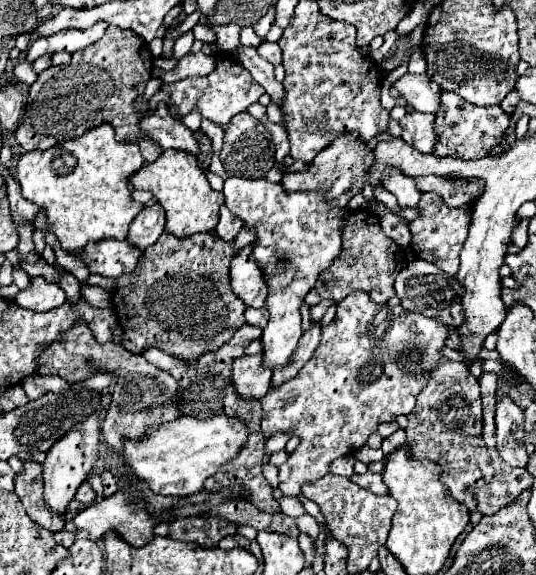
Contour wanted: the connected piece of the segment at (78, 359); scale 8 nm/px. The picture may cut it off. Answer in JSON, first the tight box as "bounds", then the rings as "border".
{"bounds":[35,320,181,458],"border":[[[83,320],[75,322],[67,332],[51,342],[51,346],[41,352],[35,364],[37,374],[57,374],[71,384],[98,372],[109,372],[117,376],[113,402],[103,420],[103,438],[119,458],[123,458],[121,454],[125,440],[141,440],[149,428],[181,418],[179,382],[167,370],[149,364],[141,354],[133,354],[117,342],[95,342],[91,330]]]}

